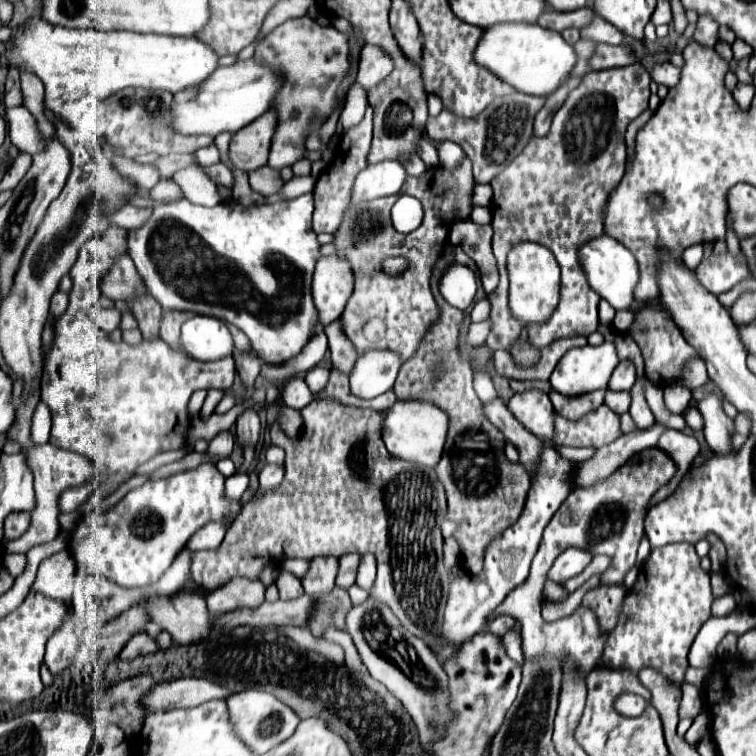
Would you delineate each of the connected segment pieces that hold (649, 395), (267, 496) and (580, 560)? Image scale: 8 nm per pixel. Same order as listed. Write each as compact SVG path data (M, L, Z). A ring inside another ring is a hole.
M645 377L645 399L657 421L669 425L671 429L685 429L681 417L667 417L667 409L663 405L663 389L657 383L653 383L649 377ZM675 425L681 425L681 427L675 427Z
M323 397L313 399L303 407L301 417L305 433L301 429L301 435L297 437L289 437L279 421L273 421L271 425L271 441L285 449L283 483L271 491L259 489L255 497L243 505L243 511L237 521L233 521L233 527L229 527L219 549L193 553L193 581L205 591L213 591L235 577L259 579L263 569L287 559L313 559L321 555L341 557L345 555L347 545L355 545L353 551L371 551L377 559L377 579L371 587L373 599L389 605L401 625L415 637L421 637L429 649L437 653L441 663L455 657L461 645L443 641L441 637L441 621L449 595L449 571L443 565L441 537L441 521L445 519L447 503L435 471L425 465L397 459L385 449L385 443L381 441L381 411L351 407L337 399Z
M569 547L565 549L553 563L551 571L549 571L549 579L555 583L563 583L573 575L579 575L589 563L591 563L593 555L587 551L581 551L577 547Z

